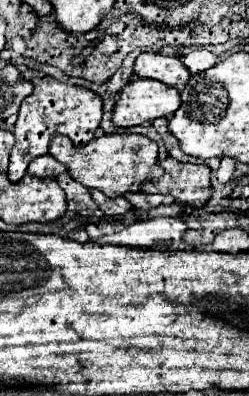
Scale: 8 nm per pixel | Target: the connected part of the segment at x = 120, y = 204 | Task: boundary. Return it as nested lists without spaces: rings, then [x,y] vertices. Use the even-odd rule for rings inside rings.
[[[90,190],[90,194],[92,194],[94,202],[98,204],[98,208],[106,216],[120,216],[120,214],[126,214],[132,208],[132,204],[126,198],[122,198],[122,196],[120,198],[108,198],[106,194],[102,194],[98,190]]]

